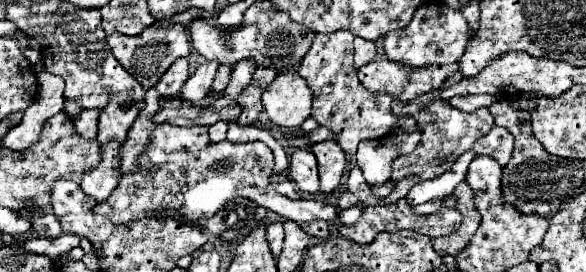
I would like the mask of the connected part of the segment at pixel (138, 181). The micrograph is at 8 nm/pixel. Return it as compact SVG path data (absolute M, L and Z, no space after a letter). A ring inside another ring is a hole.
M158 125L152 131L150 143L138 155L138 169L120 179L120 185L112 191L112 195L94 207L96 213L106 215L112 223L122 225L152 211L170 209L178 215L186 217L188 223L194 223L202 217L212 217L218 213L228 201L236 197L250 199L264 209L290 219L290 221L318 221L324 219L334 223L338 219L338 209L320 201L292 201L270 187L270 173L274 167L272 151L264 143L210 143L206 127L172 127ZM216 161L228 161L228 171L216 171L210 165Z

